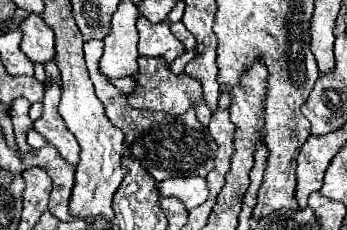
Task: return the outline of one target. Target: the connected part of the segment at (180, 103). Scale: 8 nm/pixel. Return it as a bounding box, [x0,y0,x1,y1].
[128,59,212,125]

